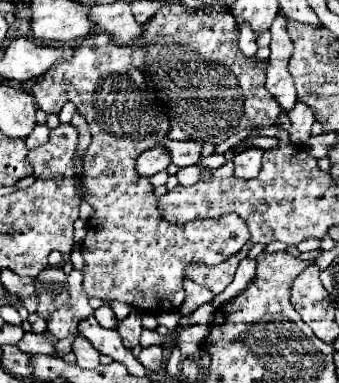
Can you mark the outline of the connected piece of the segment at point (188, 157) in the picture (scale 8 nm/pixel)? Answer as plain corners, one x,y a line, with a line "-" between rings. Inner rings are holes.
164,138
160,144
168,144
168,154
172,156
172,164
176,166
190,166
200,160
200,150
202,150
200,142
194,142
194,140
174,142

